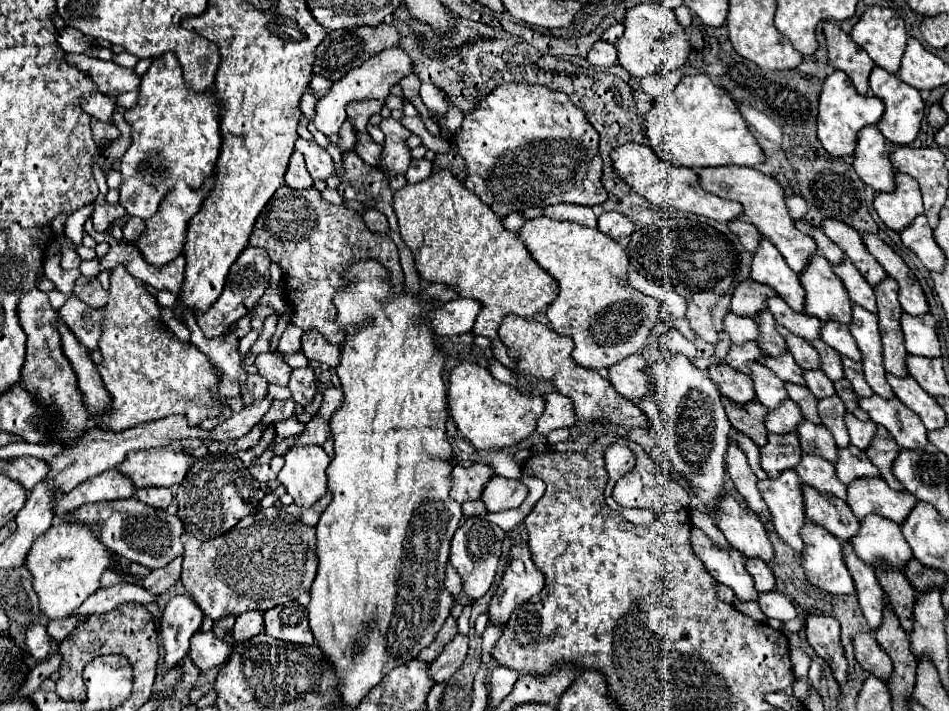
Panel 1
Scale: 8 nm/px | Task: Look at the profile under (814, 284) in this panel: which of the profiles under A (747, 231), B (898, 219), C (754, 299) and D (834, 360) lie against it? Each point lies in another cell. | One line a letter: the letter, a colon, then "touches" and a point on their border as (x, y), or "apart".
A: apart
B: apart
C: apart
D: apart

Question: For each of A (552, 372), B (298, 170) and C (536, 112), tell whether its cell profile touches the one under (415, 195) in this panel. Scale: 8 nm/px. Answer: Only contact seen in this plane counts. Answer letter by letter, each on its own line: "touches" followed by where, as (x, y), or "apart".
A: touches (503, 320)
B: apart
C: touches (481, 200)

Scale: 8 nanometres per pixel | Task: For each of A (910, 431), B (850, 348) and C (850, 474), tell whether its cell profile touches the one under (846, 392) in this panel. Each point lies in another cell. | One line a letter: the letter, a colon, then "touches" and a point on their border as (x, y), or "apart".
A: touches (863, 408)
B: apart
C: apart

